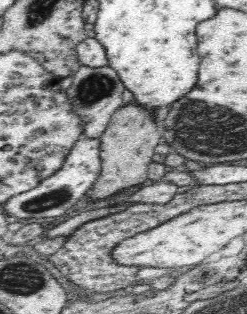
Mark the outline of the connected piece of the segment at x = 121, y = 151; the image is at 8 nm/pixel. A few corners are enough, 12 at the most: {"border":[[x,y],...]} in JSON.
{"border":[[121,106],[100,135],[94,202],[148,179],[154,109]]}

